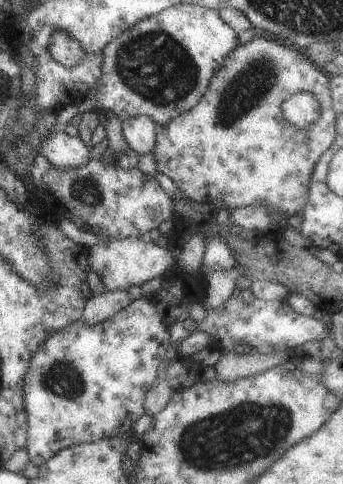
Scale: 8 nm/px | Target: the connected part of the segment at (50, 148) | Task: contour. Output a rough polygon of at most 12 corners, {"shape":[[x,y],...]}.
{"shape":[[64,131],[49,132],[39,153],[55,168],[79,167],[91,147]]}

